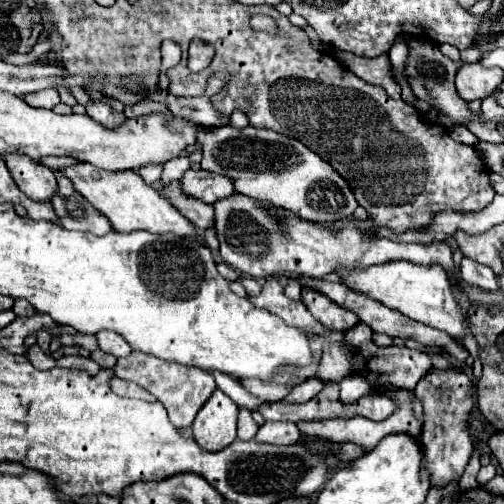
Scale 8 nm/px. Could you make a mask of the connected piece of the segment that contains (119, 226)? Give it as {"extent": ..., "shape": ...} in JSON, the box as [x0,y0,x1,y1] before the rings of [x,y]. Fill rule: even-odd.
{"extent":[64,163,200,237],"shape":[[[78,163],[74,167],[64,169],[64,175],[68,175],[74,181],[74,187],[78,193],[82,193],[90,205],[94,205],[100,213],[108,217],[112,223],[112,229],[118,233],[130,233],[130,231],[150,231],[150,233],[174,233],[180,237],[196,237],[200,233],[198,227],[194,227],[174,205],[158,193],[152,185],[146,185],[144,179],[138,175],[138,171],[104,171],[90,163]]]}

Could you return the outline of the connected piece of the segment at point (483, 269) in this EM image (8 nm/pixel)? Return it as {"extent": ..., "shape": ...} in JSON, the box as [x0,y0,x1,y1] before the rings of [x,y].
{"extent":[460,257,498,291],"shape":[[[464,257],[462,263],[460,263],[460,275],[466,283],[470,285],[476,285],[476,287],[482,287],[486,291],[492,291],[492,289],[498,289],[498,279],[494,277],[494,271],[470,257]]]}

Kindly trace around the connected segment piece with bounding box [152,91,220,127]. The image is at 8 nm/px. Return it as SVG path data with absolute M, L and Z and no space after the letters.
M158 91L154 97L154 101L164 101L168 105L168 109L176 115L182 117L186 121L192 121L196 125L204 125L204 127L218 127L220 117L214 113L212 103L208 101L208 97L198 97L198 99L184 99L184 97L172 97L168 93Z

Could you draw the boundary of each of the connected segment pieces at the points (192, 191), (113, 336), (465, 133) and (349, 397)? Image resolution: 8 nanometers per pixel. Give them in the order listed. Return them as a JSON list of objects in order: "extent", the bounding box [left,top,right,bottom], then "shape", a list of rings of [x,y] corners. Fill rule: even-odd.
[{"extent":[180,169,234,203],"shape":[[[188,169],[180,181],[186,195],[198,197],[204,203],[214,203],[234,193],[234,183],[228,177],[204,169]]]},{"extent":[96,331,132,357],"shape":[[[98,331],[96,337],[98,337],[100,349],[106,351],[106,353],[110,353],[110,355],[114,355],[114,357],[126,357],[126,355],[132,353],[132,349],[126,343],[126,339],[120,337],[114,331]]]},{"extent":[450,125,478,147],"shape":[[[464,125],[452,127],[450,137],[454,137],[454,141],[460,141],[462,145],[470,145],[470,147],[474,147],[474,143],[478,143],[478,137],[468,127],[464,127]]]},{"extent":[339,375,377,403],"shape":[[[349,375],[339,382],[340,401],[342,403],[353,403],[365,395],[372,395],[377,392],[376,388],[361,376],[352,377]],[[350,389],[350,391],[348,391]]]}]

